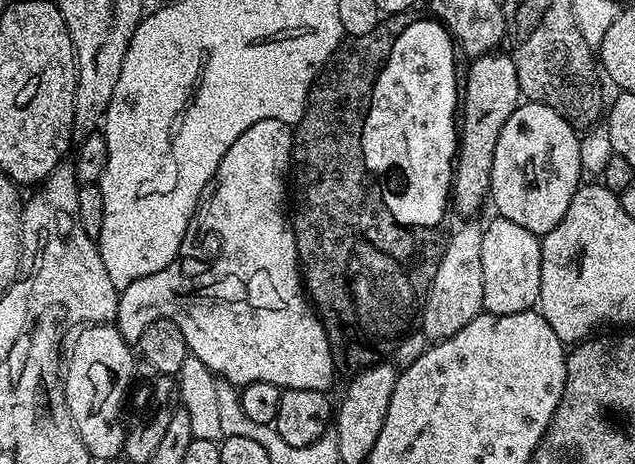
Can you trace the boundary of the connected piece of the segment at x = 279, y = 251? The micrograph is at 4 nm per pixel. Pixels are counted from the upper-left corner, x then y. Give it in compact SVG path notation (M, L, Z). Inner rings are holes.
M260 120L255 122L255 126L247 126L235 142L223 154L223 162L219 162L219 170L207 182L203 194L197 203L197 212L191 218L187 226L187 234L179 246L177 256L163 270L155 274L147 274L138 280L129 280L120 289L117 298L117 318L115 326L119 334L131 346L136 345L141 339L143 330L151 326L151 322L156 320L177 320L180 308L205 308L205 352L203 359L207 367L213 371L213 375L218 378L230 380L233 386L244 386L251 383L267 382L273 383L275 387L282 390L287 388L298 388L299 390L319 390L325 392L333 384L335 369L333 367L333 355L327 342L325 327L321 325L321 317L317 315L304 287L303 272L299 267L297 258L297 243L293 237L293 226L290 217L287 215L287 177L291 172L291 161L293 159L293 134L294 129L290 125L279 122L278 120Z

